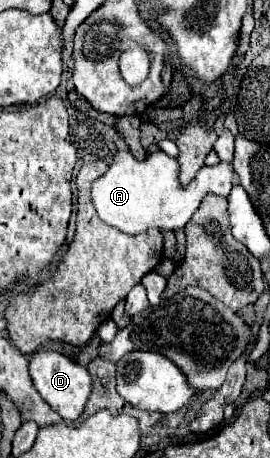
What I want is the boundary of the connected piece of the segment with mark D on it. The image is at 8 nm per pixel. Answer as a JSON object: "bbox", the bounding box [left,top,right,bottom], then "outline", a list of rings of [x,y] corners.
{"bbox":[30,350,92,422],"outline":[[[38,350],[30,360],[30,376],[32,376],[36,390],[52,406],[52,410],[56,410],[68,422],[78,420],[78,416],[82,414],[82,410],[88,402],[88,396],[92,392],[92,378],[90,378],[88,368],[80,368],[78,362],[70,360],[68,356],[64,356],[60,352]]]}

